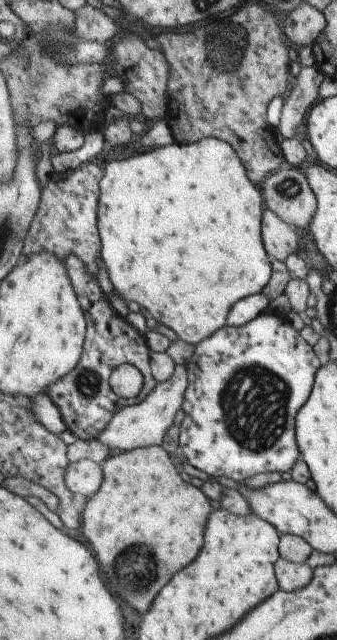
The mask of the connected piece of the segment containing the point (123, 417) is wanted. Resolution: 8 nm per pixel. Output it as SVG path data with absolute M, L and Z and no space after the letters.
M177 365L174 375L150 392L150 395L134 406L120 409L110 425L98 435L97 439L106 443L114 452L127 452L133 449L142 449L145 447L162 446L166 433L170 431L176 419L176 413L183 409L185 393L189 385L188 366Z

